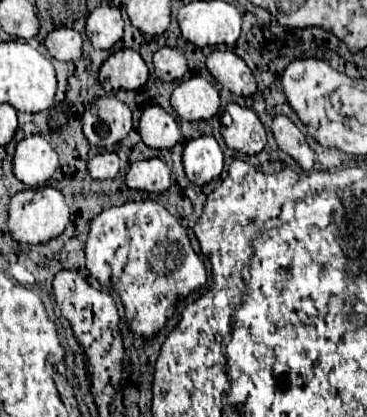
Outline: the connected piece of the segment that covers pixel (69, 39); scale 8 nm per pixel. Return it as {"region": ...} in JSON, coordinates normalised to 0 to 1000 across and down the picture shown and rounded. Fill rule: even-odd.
{"region":[[[150,70],[123,89],[123,113],[155,146],[210,146],[221,137],[226,94],[202,70]]]}

